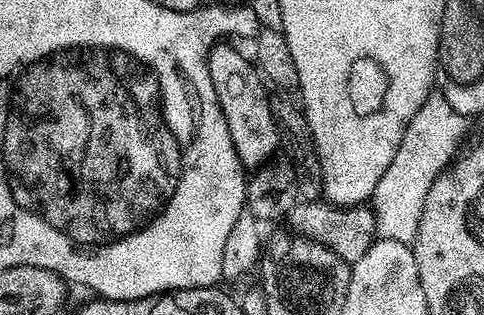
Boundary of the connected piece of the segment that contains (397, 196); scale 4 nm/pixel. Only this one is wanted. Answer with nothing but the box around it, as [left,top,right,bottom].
[369,93,468,244]

